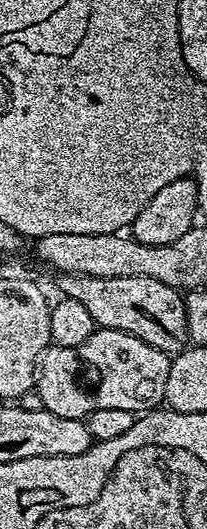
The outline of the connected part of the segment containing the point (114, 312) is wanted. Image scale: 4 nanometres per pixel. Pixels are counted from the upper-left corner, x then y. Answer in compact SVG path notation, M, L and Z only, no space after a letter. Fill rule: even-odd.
M63 274L56 280L60 293L71 300L79 300L79 304L91 312L91 320L98 327L127 332L143 340L143 344L151 344L151 348L159 348L170 356L180 354L190 345L185 299L180 290L143 276L104 278Z

